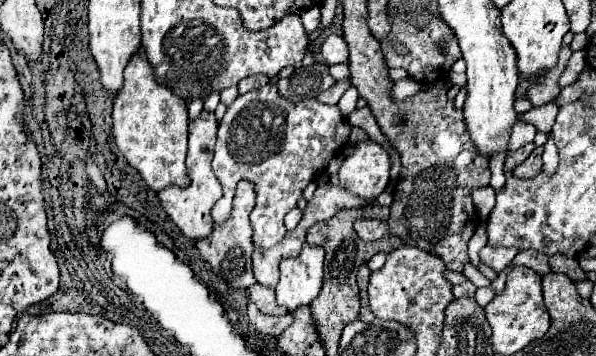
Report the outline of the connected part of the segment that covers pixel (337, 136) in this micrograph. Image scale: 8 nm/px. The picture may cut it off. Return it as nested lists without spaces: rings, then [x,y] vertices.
[[[268,82],[266,86],[240,94],[226,110],[220,120],[220,132],[216,142],[216,152],[212,160],[212,170],[224,188],[224,196],[212,208],[212,220],[224,222],[232,208],[232,196],[240,180],[252,180],[256,184],[256,206],[252,214],[270,216],[254,218],[250,222],[254,228],[254,246],[272,248],[284,234],[284,216],[296,206],[304,188],[326,170],[328,162],[346,144],[350,134],[350,124],[344,122],[338,106],[320,104],[318,100],[290,102],[278,94],[278,84]]]

